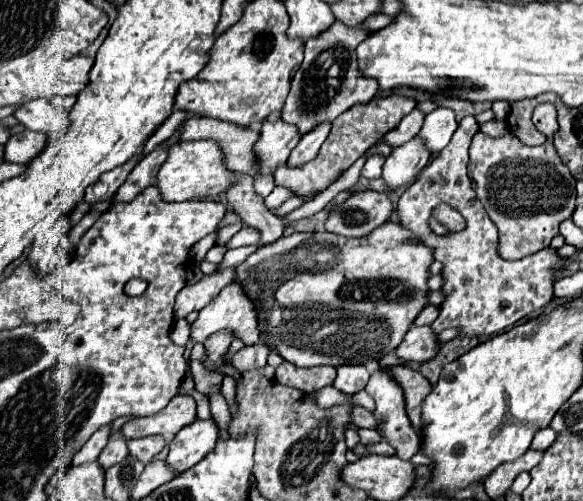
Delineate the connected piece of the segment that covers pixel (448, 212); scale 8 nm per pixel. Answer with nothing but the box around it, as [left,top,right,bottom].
[432,204,466,232]

